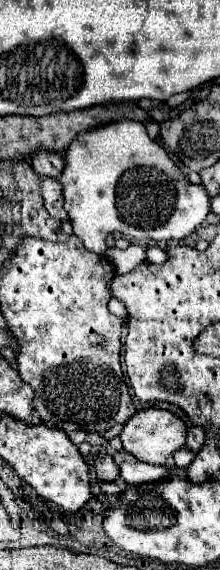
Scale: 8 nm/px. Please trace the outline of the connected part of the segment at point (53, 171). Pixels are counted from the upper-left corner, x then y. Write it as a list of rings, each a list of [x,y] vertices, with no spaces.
[[[40,152],[40,156],[32,156],[32,168],[40,176],[58,178],[64,168],[64,156],[60,152]]]

